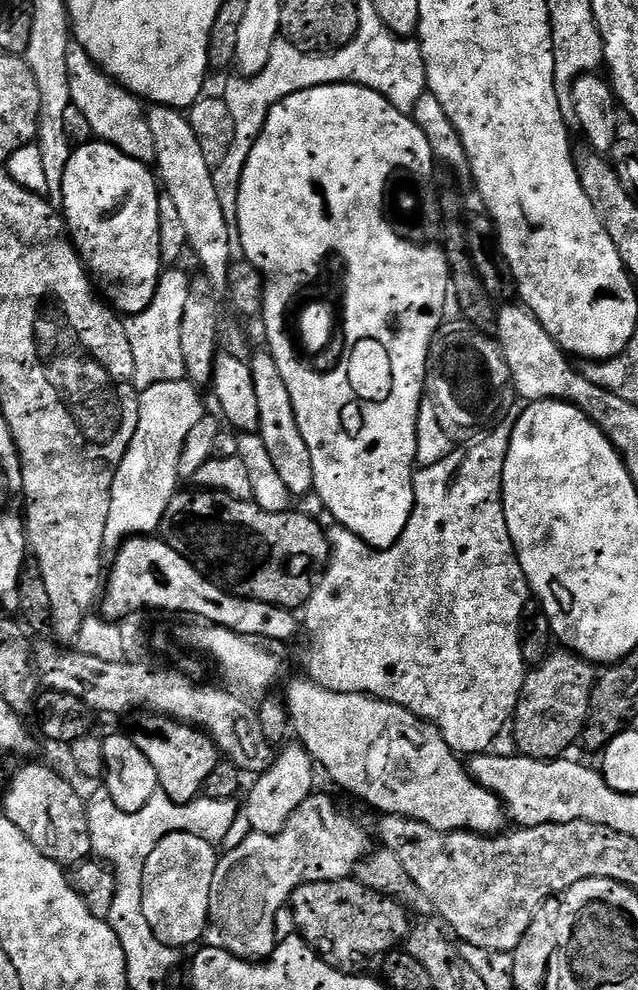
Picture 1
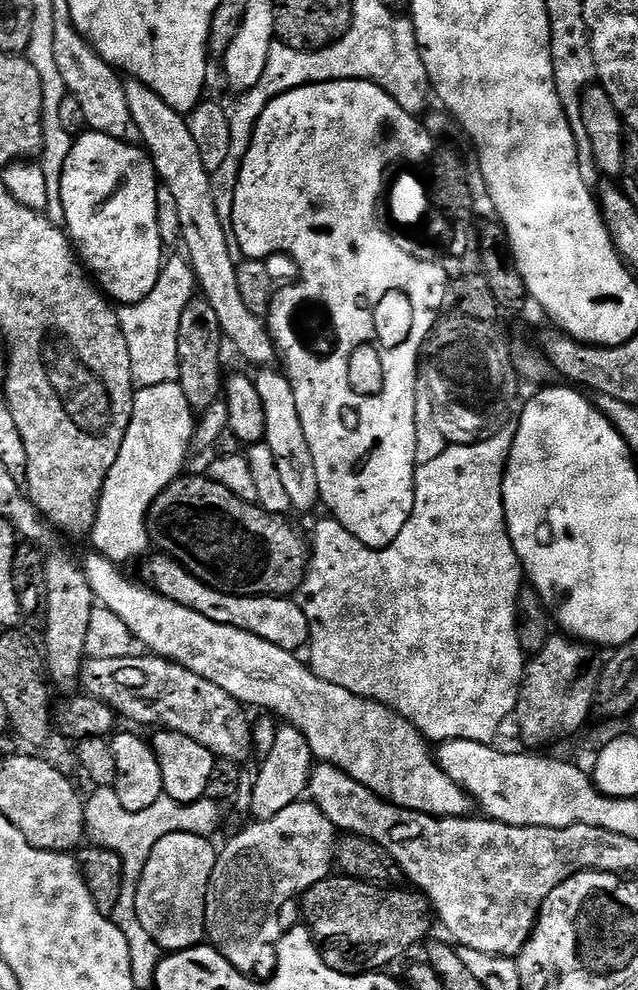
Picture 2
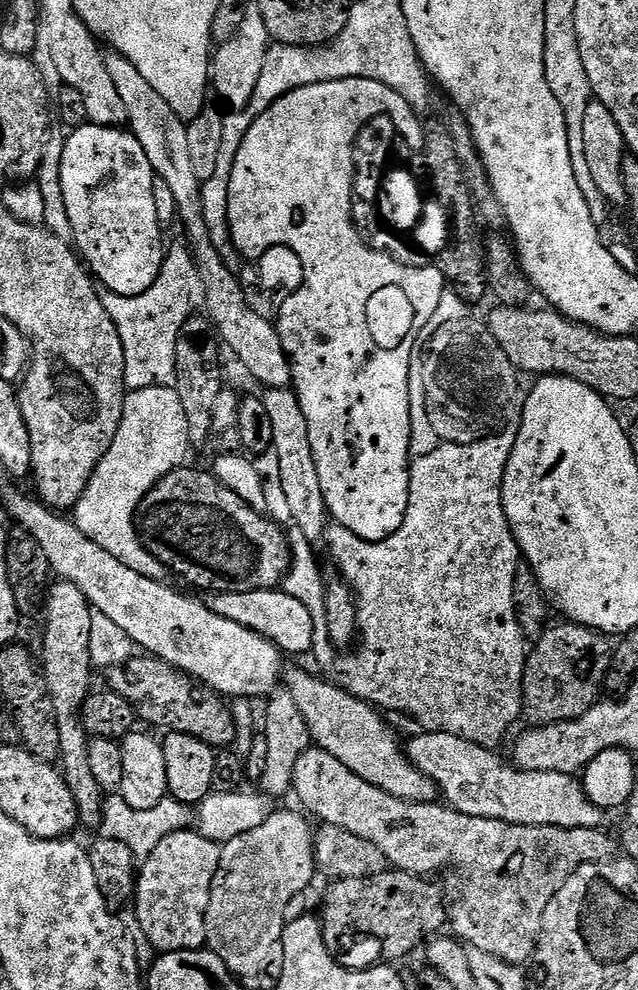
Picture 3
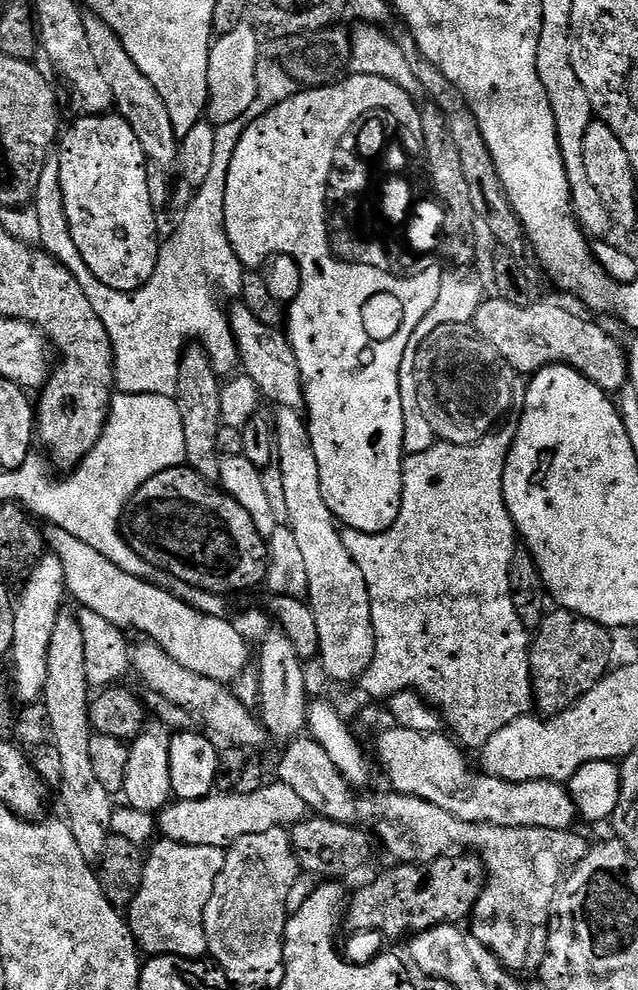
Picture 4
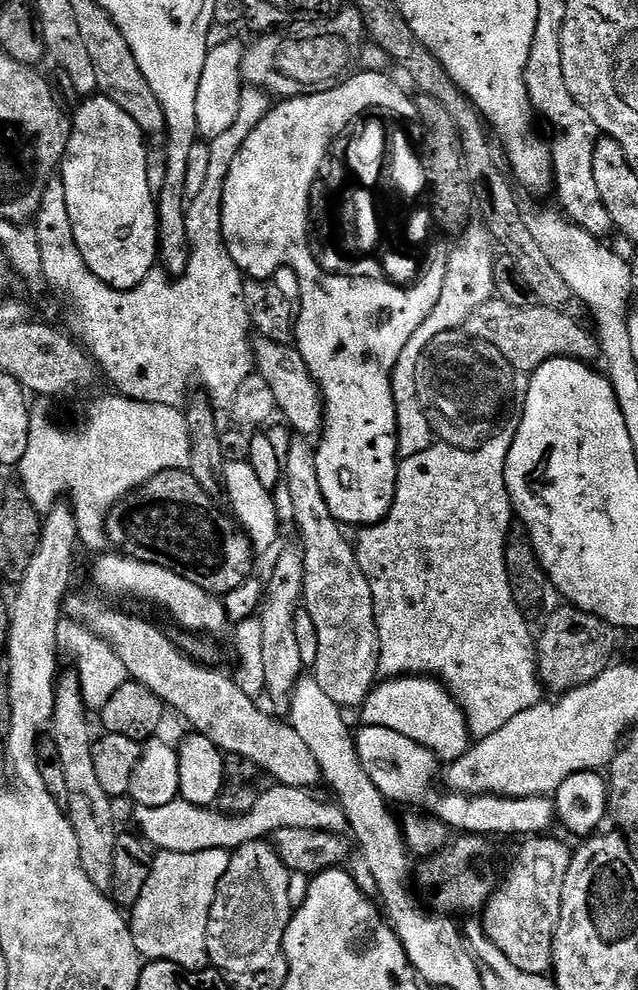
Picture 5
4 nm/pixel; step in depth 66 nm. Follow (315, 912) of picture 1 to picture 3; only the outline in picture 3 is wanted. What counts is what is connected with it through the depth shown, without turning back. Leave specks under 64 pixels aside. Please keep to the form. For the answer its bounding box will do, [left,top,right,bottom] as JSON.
[322,870,450,969]

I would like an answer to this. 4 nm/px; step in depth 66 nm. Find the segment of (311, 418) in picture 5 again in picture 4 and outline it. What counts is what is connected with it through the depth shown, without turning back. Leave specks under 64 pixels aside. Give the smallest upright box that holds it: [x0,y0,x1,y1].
[228,302,305,408]

